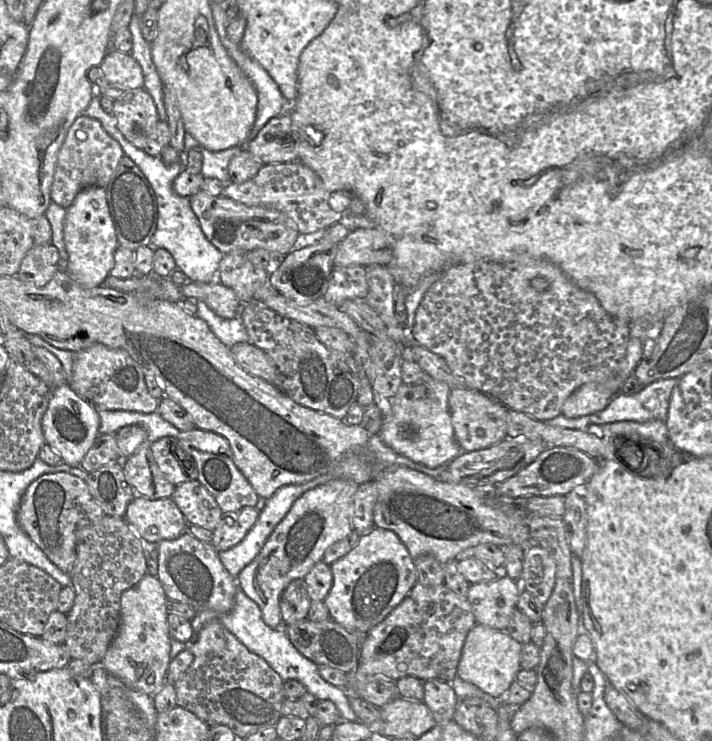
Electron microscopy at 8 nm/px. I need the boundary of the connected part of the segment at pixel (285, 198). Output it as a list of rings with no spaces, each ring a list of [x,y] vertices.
[[[299,161],[264,164],[258,173],[243,183],[227,183],[222,196],[248,206],[263,206],[288,216],[305,238],[315,237],[322,230],[339,223],[344,210],[335,211],[329,204],[331,193],[317,174]]]

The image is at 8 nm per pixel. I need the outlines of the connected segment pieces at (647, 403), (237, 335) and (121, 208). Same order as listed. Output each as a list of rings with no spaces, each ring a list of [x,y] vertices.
[[[678,378],[658,379],[633,395],[627,395],[621,392],[618,393],[611,399],[610,403],[603,410],[594,414],[578,418],[567,418],[561,413],[557,417],[544,422],[552,426],[581,431],[589,431],[592,427],[600,427],[605,424],[620,421],[644,423],[650,420],[658,419],[666,422],[671,393],[677,382]]]
[[[195,300],[197,316],[204,320],[211,331],[228,347],[240,342],[248,342],[248,334],[240,316],[225,319],[215,314],[205,302]]]
[[[127,155],[122,157],[106,188],[106,192],[109,212],[118,238],[118,244],[133,251],[141,246],[149,246],[157,227],[157,199],[146,176]]]

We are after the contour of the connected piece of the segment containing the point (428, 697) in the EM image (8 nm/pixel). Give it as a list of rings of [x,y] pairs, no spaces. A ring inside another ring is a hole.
[[[428,680],[423,683],[423,703],[431,711],[437,724],[453,720],[458,706],[458,697],[451,683]]]

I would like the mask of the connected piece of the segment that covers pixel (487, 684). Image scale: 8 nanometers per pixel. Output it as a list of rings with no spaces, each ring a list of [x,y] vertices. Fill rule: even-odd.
[[[476,623],[466,637],[456,676],[495,699],[504,699],[521,669],[521,651],[522,644],[509,636],[506,631]]]

